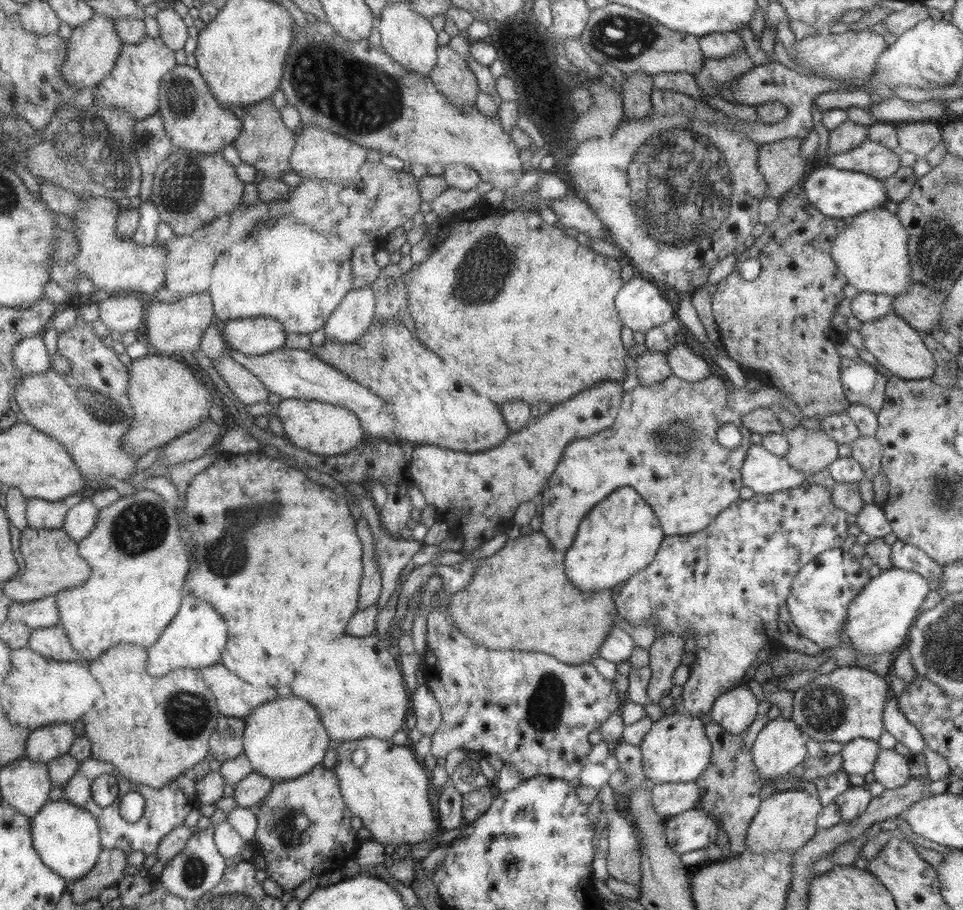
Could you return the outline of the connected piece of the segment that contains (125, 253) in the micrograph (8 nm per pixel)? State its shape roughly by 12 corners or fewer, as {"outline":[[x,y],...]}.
{"outline":[[91,197],[71,216],[78,257],[65,270],[97,290],[147,298],[168,250],[116,232],[120,208]]}

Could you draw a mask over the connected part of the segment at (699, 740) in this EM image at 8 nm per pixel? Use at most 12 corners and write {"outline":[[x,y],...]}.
{"outline":[[668,711],[639,747],[654,784],[696,781],[712,745],[698,716]]}

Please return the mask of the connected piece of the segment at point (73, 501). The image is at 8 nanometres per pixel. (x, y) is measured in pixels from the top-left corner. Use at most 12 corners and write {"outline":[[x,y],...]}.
{"outline":[[84,497],[52,502],[26,499],[34,529],[63,529],[67,514]]}

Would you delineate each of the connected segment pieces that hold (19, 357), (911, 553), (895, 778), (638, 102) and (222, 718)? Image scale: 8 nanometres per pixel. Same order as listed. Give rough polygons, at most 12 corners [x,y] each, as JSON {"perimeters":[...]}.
{"perimeters":[[[42,334],[27,337],[14,350],[24,375],[51,368]],[[902,540],[892,544],[894,569],[917,572],[931,583],[942,566]],[[878,751],[872,774],[886,789],[908,782],[911,758]],[[646,74],[624,75],[621,120],[654,115],[654,81]],[[220,714],[209,740],[214,759],[243,754],[242,717]]]}

